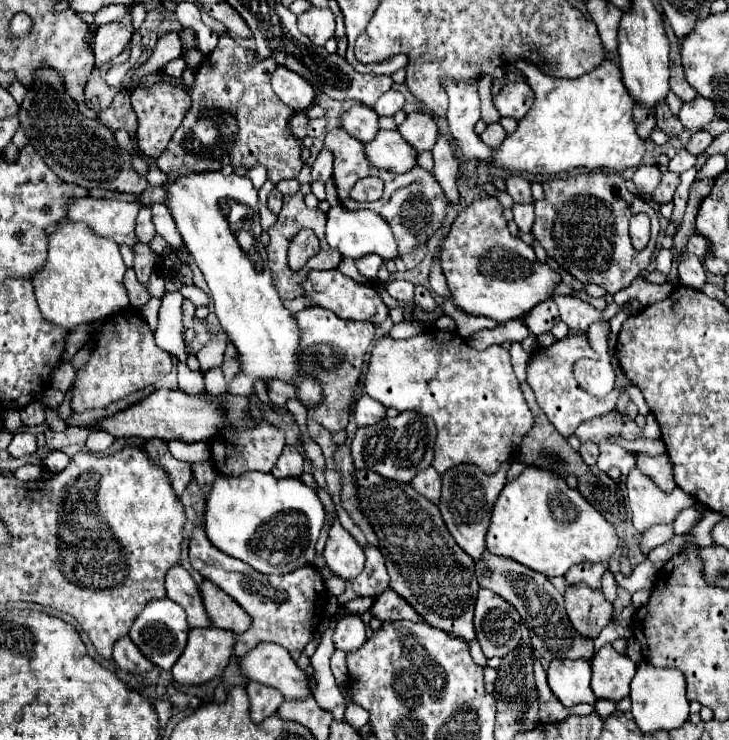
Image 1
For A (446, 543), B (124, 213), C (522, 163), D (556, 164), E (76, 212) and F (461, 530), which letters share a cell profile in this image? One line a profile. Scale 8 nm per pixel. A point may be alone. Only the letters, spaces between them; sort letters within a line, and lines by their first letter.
A
B E
C D
F

